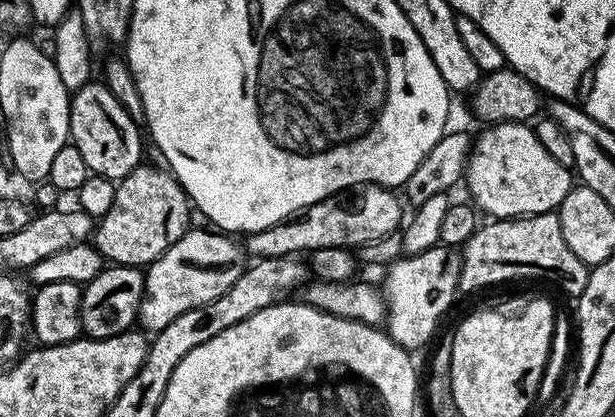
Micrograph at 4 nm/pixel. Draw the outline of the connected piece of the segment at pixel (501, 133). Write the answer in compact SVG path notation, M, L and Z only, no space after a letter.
M501 121L499 125L488 125L485 133L475 138L471 153L468 154L466 170L467 196L474 202L481 214L492 219L511 219L513 217L531 217L534 213L550 213L560 208L562 199L574 187L574 173L571 168L546 152L546 147L538 143L538 135L531 124Z

